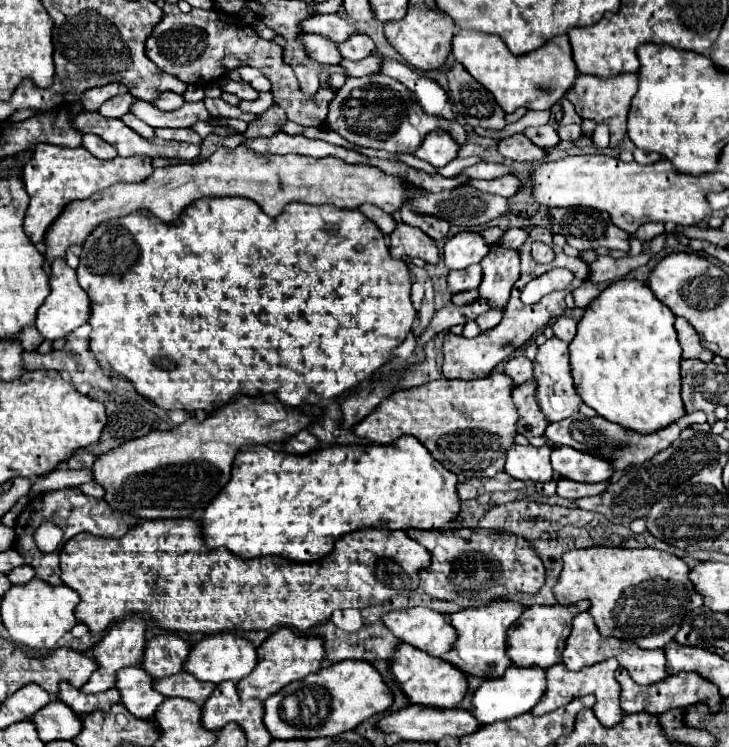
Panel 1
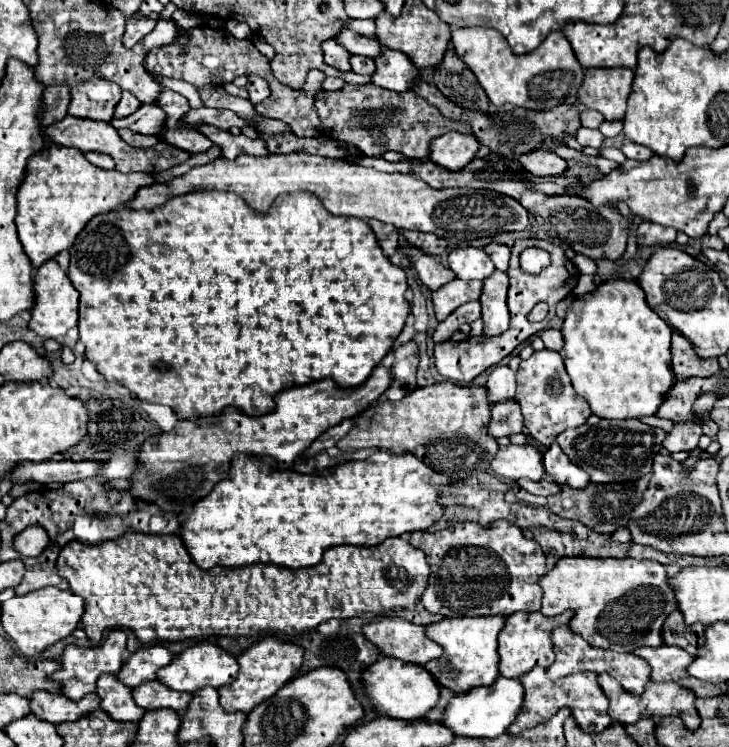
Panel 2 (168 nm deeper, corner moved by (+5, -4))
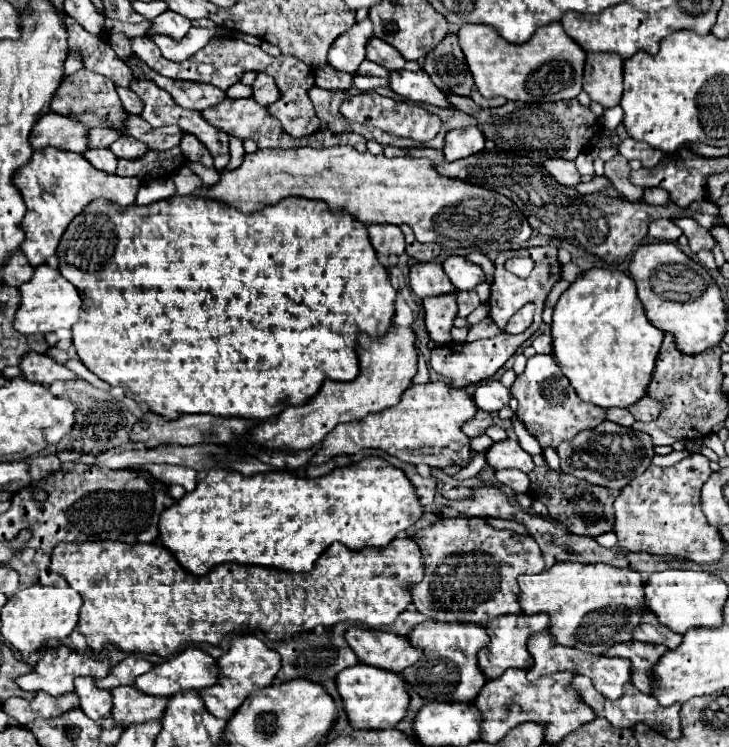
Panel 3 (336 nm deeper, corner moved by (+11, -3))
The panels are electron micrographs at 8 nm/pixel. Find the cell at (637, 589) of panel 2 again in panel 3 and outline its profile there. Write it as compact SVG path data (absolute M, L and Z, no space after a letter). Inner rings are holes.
M567 561L535 575L521 575L519 587L519 603L525 615L547 613L551 617L549 633L555 643L587 653L603 655L615 643L633 641L633 631L641 623L641 613L647 611L641 573L607 563L581 565Z

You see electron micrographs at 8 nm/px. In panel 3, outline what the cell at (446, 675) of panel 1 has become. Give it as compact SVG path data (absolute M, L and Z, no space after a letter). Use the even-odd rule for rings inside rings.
M361 663L337 675L337 689L339 695L343 697L343 707L349 715L349 723L353 729L393 729L405 717L411 701L409 683L401 673L389 673L387 669L371 669L371 665L361 665Z

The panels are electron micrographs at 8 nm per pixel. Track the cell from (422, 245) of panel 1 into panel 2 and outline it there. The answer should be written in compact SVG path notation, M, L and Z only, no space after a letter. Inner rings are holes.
M403 246L403 248L399 248L399 252L409 254L409 258L413 262L415 270L417 270L417 276L419 276L421 284L427 286L431 292L437 290L437 288L441 288L443 284L447 284L447 282L451 282L455 278L455 274L449 268L445 268L433 256L423 254L421 250L413 250L411 246Z

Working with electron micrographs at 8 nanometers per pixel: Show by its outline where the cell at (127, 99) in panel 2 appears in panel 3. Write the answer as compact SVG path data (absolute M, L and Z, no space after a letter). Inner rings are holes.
M117 87L117 95L119 95L119 99L121 99L121 103L123 103L123 109L125 109L127 113L131 113L131 115L139 115L139 113L141 113L143 103L141 103L141 99L139 99L131 89Z

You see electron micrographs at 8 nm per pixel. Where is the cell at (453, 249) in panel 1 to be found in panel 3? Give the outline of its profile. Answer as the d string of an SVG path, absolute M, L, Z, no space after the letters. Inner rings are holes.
M451 255L445 259L443 263L443 269L445 273L449 275L451 283L459 289L459 291L471 291L477 283L483 283L485 281L485 275L483 275L483 269L475 263L471 263L467 257L463 255Z

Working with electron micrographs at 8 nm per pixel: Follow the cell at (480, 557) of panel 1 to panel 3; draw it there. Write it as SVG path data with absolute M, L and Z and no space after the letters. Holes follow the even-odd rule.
M453 517L415 531L411 537L423 557L425 577L411 587L411 597L419 613L433 621L481 623L499 615L521 615L517 605L517 577L523 573L543 571L541 549L531 535L493 529L481 517Z

